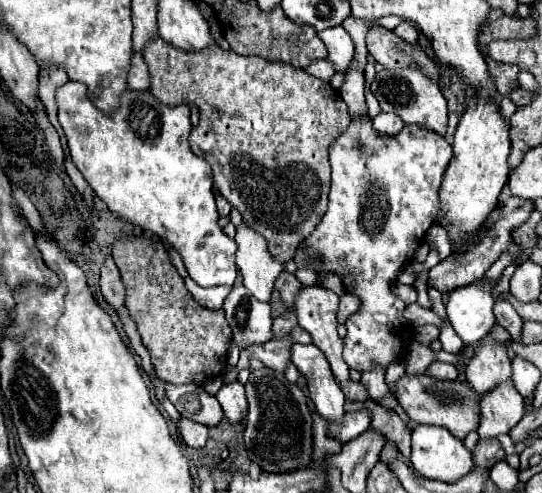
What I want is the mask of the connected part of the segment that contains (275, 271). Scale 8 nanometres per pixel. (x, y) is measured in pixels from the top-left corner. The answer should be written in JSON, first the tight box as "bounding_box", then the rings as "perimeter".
{"bounding_box":[236,224,282,302],"perimeter":[[[246,224],[238,226],[236,232],[236,264],[242,272],[244,286],[260,300],[270,302],[274,290],[274,280],[282,272],[282,264],[274,260],[266,248],[266,240],[260,234],[254,234]]]}

